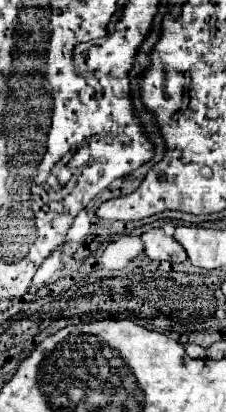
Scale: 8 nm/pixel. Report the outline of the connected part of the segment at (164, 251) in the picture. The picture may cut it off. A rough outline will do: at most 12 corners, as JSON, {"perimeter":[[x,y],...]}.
{"perimeter":[[161,228],[141,236],[151,260],[185,262],[187,254]]}

